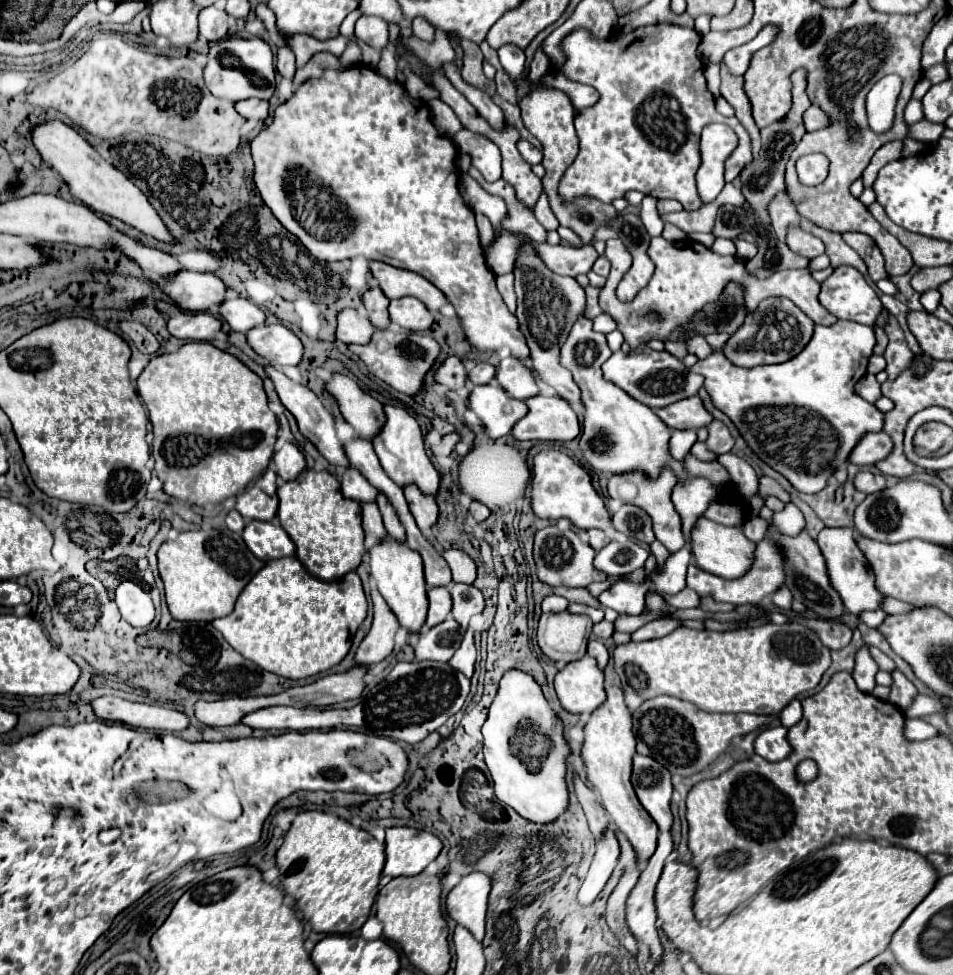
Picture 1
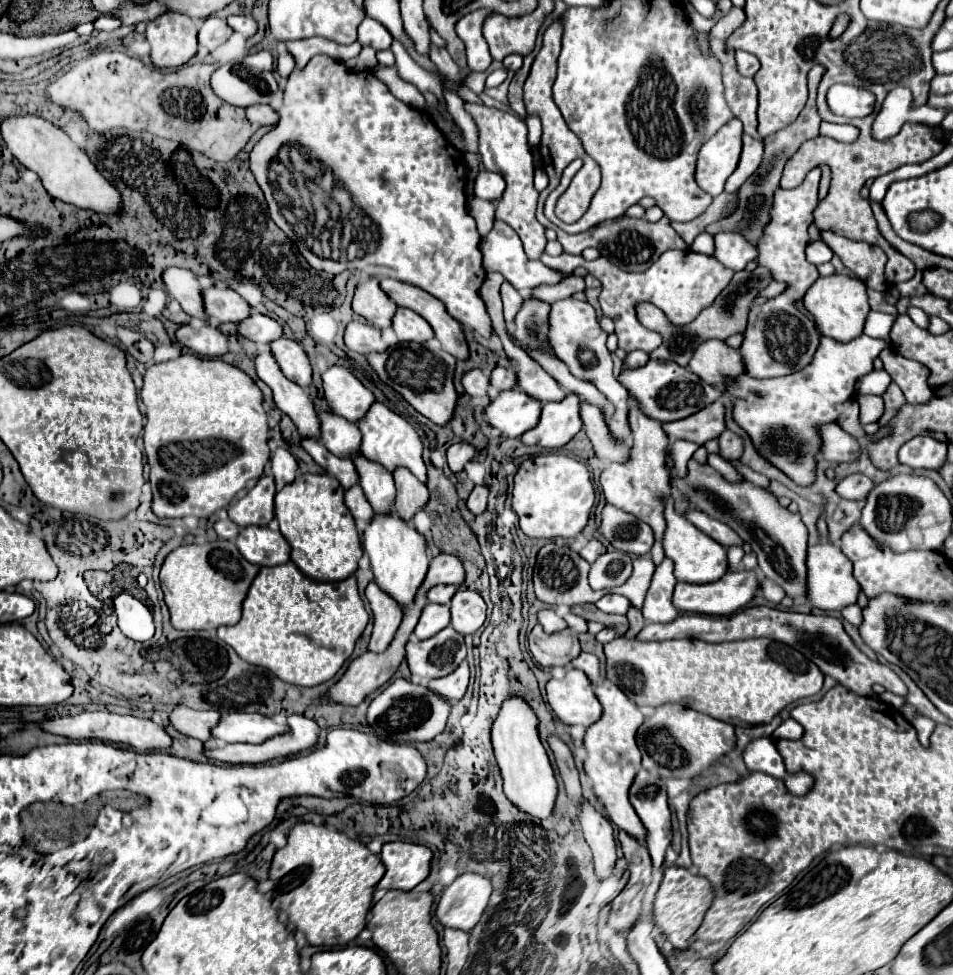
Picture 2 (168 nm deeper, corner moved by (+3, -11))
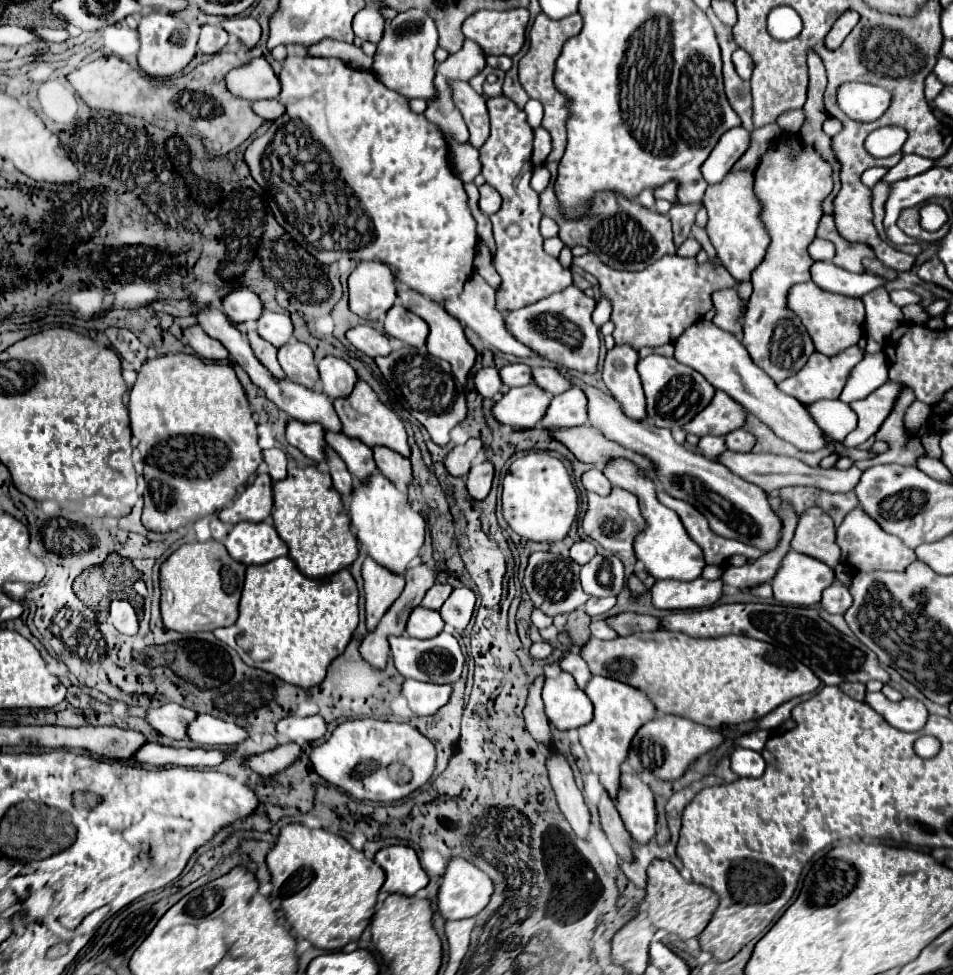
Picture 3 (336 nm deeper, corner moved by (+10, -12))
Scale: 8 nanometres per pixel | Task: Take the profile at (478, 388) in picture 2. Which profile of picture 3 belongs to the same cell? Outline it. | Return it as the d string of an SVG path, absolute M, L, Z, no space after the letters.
M482 368L476 372L474 376L474 384L478 388L478 392L484 396L484 398L492 398L502 386L502 378L498 374L498 368Z

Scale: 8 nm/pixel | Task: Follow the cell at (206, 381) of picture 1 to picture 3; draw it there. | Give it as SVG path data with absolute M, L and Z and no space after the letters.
M166 354L166 356L158 356L154 360L146 360L138 372L138 380L136 384L130 388L130 402L128 402L128 410L130 410L130 426L132 426L132 436L138 442L138 450L142 454L142 462L144 462L144 480L146 480L146 490L144 490L144 514L142 514L142 524L152 530L152 532L172 532L178 530L180 526L186 526L198 518L204 518L208 514L214 514L218 510L222 510L238 492L240 486L244 486L248 482L248 478L252 474L256 474L256 468L262 462L262 450L258 446L258 434L256 434L256 422L252 418L252 412L248 408L248 400L244 396L242 384L238 382L234 370L230 366L224 364L206 364L202 362L198 356L192 354Z

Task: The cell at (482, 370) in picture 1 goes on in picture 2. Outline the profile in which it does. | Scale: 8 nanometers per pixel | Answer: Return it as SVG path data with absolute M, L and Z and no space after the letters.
M497 367L491 371L489 375L489 383L491 387L499 389L499 391L505 391L505 389L511 389L515 385L515 373L509 371L509 369L503 369L503 367Z

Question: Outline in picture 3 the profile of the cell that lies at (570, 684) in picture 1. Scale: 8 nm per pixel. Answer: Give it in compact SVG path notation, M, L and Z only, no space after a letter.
M560 672L556 678L546 678L542 688L544 712L558 730L572 730L592 720L592 702L580 690L572 676Z

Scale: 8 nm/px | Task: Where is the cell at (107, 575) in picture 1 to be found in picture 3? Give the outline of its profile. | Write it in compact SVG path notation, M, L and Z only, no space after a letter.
M110 554L100 566L94 568L86 568L76 580L74 580L74 594L80 596L80 602L84 602L88 608L92 608L100 620L106 620L108 616L108 608L112 600L128 600L136 612L142 616L142 608L144 608L144 600L142 596L134 590L134 582L142 578L142 572L138 572L134 568L134 564L128 558L122 558L120 554Z

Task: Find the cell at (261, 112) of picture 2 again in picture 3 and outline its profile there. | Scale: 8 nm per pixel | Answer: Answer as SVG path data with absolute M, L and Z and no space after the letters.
M258 100L252 104L252 108L256 108L256 114L262 114L264 120L276 120L284 114L284 106L278 100Z

